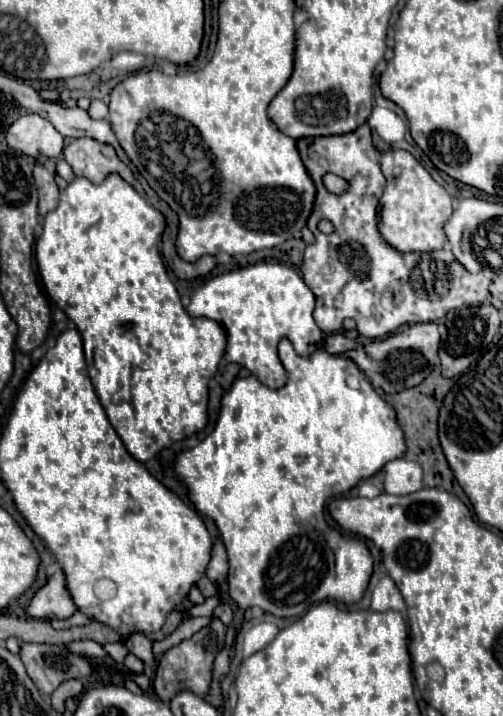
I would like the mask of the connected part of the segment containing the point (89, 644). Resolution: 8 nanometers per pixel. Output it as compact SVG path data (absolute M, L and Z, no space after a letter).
M72 641L68 643L68 651L72 651L74 655L84 655L84 657L90 657L90 659L106 659L106 651L102 649L100 643L96 641Z

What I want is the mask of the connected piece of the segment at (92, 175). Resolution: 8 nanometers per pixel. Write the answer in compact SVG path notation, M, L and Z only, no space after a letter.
M74 139L64 147L64 159L74 169L76 177L86 177L92 183L102 183L110 173L120 173L124 161L116 155L114 147L108 143L96 143L96 139Z

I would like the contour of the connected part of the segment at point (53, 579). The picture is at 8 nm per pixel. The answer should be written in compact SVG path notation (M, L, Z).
M62 571L48 577L44 587L40 587L26 605L26 615L32 619L66 619L76 607L66 591L66 579Z

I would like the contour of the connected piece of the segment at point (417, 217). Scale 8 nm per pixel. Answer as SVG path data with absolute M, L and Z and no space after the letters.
M388 151L382 155L386 189L380 199L380 233L398 251L436 251L446 245L444 225L452 217L452 197L408 153Z

